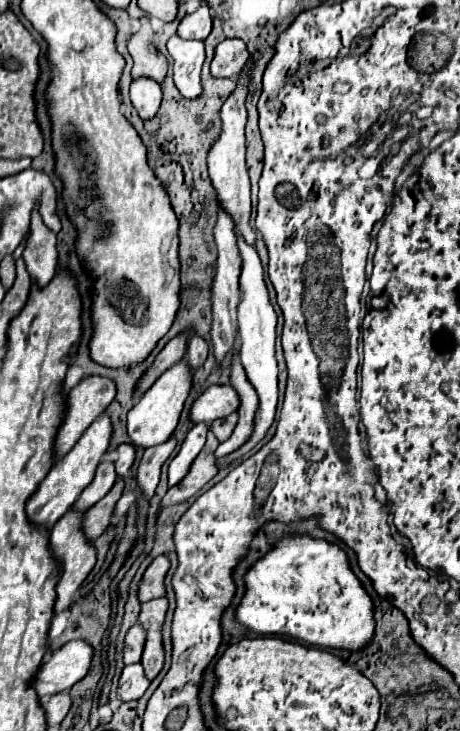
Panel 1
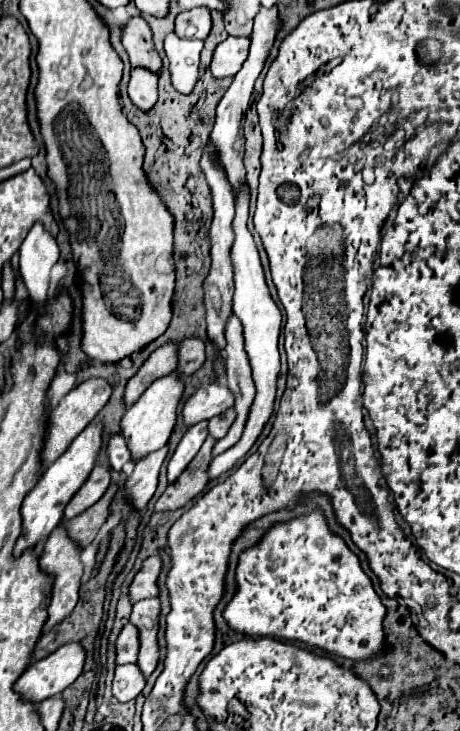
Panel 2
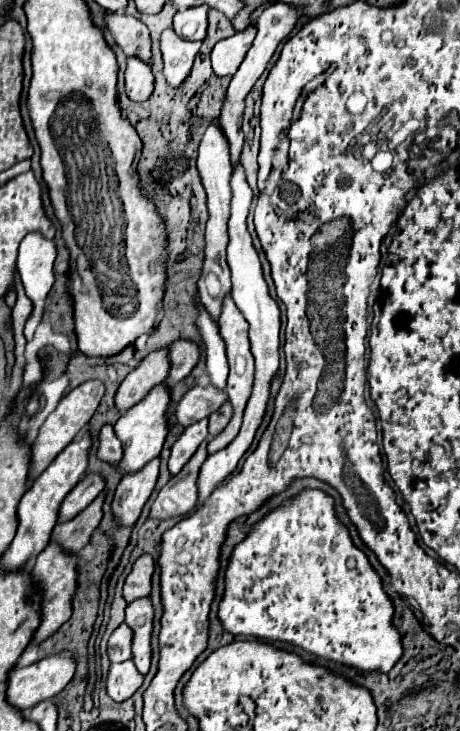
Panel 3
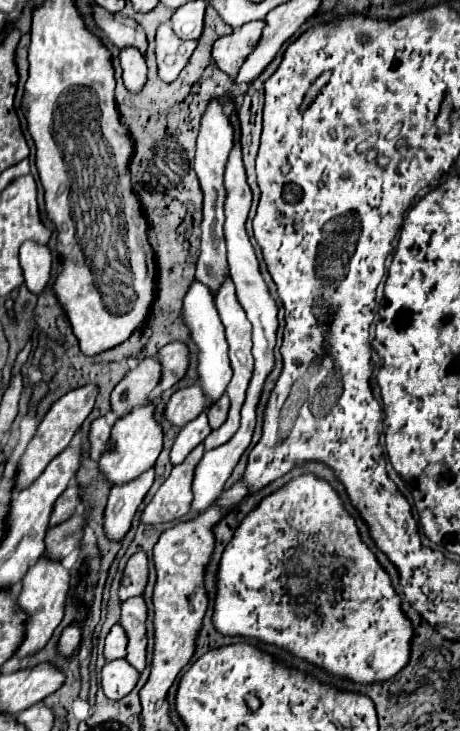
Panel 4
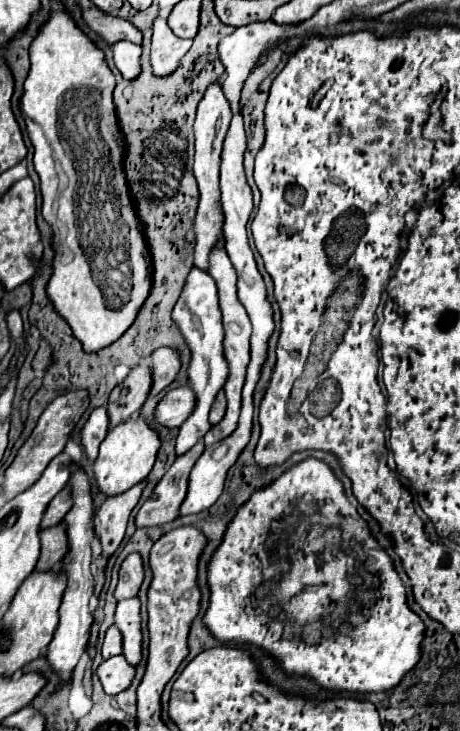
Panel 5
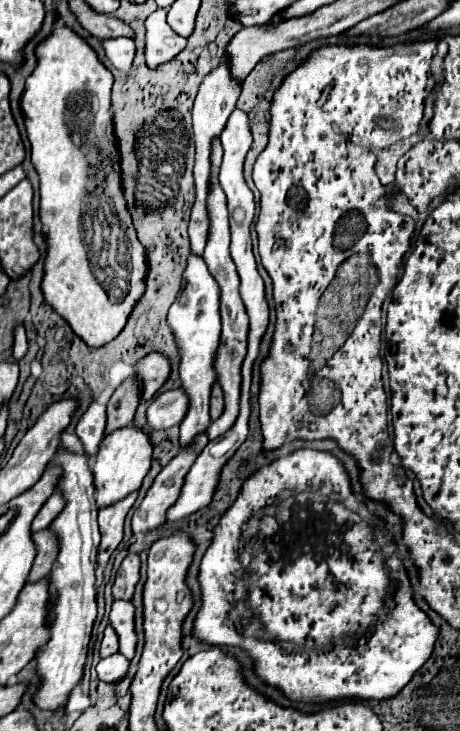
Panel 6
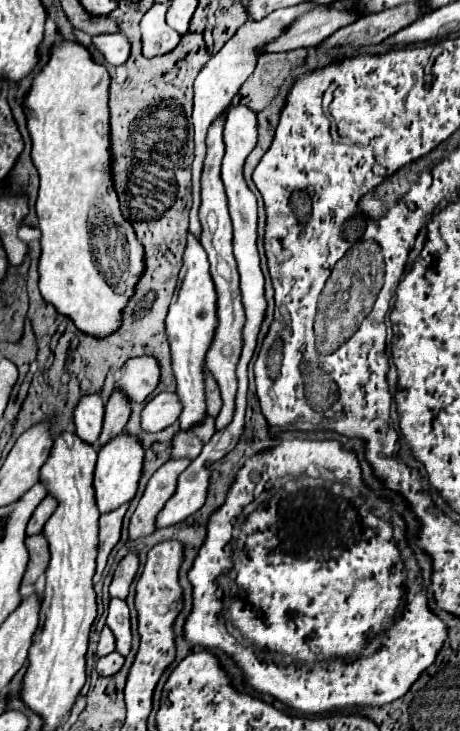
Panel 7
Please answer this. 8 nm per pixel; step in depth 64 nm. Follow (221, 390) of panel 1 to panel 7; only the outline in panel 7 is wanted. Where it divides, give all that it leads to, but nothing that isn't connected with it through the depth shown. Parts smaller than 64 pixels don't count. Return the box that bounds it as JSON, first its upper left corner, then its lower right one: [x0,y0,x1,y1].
[140,392,180,432]

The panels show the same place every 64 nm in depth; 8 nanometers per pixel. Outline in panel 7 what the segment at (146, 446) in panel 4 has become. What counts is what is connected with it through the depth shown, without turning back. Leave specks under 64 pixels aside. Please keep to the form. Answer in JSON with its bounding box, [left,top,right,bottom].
[94,436,144,512]

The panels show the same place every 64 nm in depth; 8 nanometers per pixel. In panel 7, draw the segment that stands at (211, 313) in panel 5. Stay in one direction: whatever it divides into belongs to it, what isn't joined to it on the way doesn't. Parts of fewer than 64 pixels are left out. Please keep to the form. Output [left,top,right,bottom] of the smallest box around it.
[166,232,216,428]

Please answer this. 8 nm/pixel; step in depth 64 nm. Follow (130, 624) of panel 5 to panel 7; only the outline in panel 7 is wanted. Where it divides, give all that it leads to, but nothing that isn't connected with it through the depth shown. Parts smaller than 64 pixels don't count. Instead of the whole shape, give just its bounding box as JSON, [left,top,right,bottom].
[106,598,132,656]

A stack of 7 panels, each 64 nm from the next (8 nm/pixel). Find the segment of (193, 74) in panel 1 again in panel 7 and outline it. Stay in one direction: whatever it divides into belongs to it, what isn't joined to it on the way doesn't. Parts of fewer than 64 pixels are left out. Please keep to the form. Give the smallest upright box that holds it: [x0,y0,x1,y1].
[140,4,180,58]

